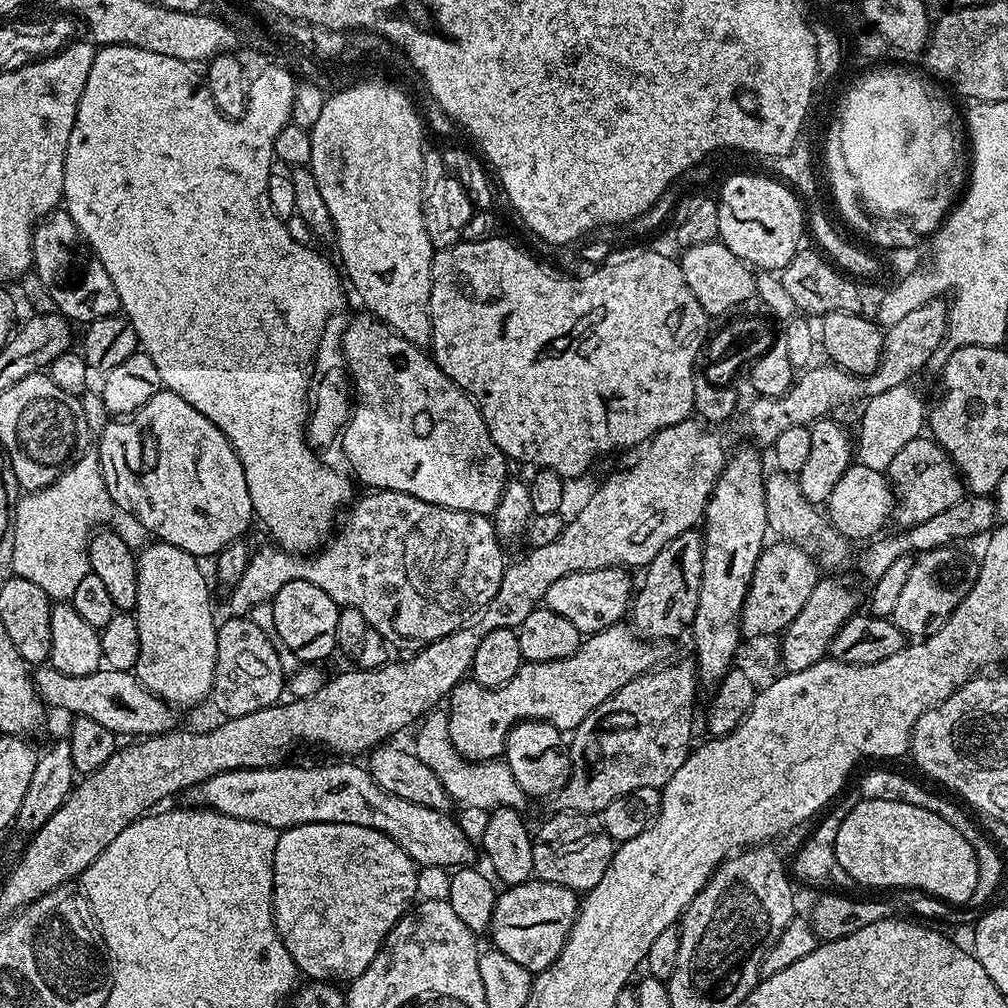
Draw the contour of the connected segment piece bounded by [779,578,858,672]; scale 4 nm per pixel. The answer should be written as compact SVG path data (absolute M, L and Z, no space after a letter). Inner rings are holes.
M822 578L810 590L810 598L806 598L806 606L790 622L790 626L785 628L779 637L780 658L784 672L797 672L806 670L806 666L814 666L817 662L825 659L829 655L834 634L842 630L842 626L847 620L857 615L856 592L848 584L843 584L840 580L828 580Z

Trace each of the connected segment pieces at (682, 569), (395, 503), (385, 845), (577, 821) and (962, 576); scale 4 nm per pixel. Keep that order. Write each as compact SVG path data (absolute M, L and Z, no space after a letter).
M699 531L678 534L646 565L644 585L639 585L630 604L630 624L641 637L653 641L672 640L689 631L698 610L698 590L702 582L702 554L704 541Z
M372 490L355 501L351 505L352 513L348 516L348 521L344 525L341 523L335 529L334 535L312 555L293 554L285 552L283 548L269 546L269 548L256 548L253 551L250 562L246 566L246 574L242 574L242 578L238 578L238 586L234 586L234 590L226 598L228 604L228 612L233 616L248 616L251 608L255 604L267 605L273 596L278 594L278 590L282 590L282 586L286 586L286 582L294 582L301 580L302 582L314 582L314 586L318 586L322 590L326 590L326 594L330 594L330 598L334 598L334 602L339 604L341 608L356 608L358 614L362 614L365 625L369 628L376 629L378 634L382 634L382 638L388 641L389 645L396 644L416 644L415 646L423 646L432 644L438 638L446 638L446 634L454 634L454 630L465 627L479 614L490 602L490 598L494 598L494 594L498 594L498 586L502 586L502 578L504 577L504 569L506 567L506 559L504 560L504 552L501 541L497 539L495 526L488 516L482 514L474 514L473 512L463 512L462 510L450 510L442 506L434 506L430 502L422 502L418 498L414 498L410 494L402 494L401 492L390 492L387 490Z
M303 824L293 828L285 828L277 835L276 849L274 850L274 886L272 887L272 917L274 926L301 973L308 975L312 982L351 982L356 980L370 962L378 954L378 950L384 944L390 930L404 917L410 905L417 899L416 874L418 865L406 854L406 850L398 842L394 842L384 832L370 830L366 826L354 826L353 824Z
M563 810L557 811L557 813L557 816L550 817L540 829L535 829L532 837L532 853L534 854L532 871L535 879L566 886L577 894L586 893L594 886L598 886L598 878L602 878L602 874L606 874L606 866L610 866L612 861L614 841L608 837L604 825L595 815Z
M955 547L935 548L919 553L910 566L910 574L902 585L898 603L894 605L891 621L908 638L932 636L954 614L976 581L977 569L972 568L956 553Z

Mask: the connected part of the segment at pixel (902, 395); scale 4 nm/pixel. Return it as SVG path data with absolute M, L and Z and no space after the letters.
M910 387L886 390L886 394L878 394L863 405L860 438L858 436L854 442L854 456L862 466L870 466L870 470L887 473L890 462L897 457L897 453L925 431L926 404L924 408L923 398Z

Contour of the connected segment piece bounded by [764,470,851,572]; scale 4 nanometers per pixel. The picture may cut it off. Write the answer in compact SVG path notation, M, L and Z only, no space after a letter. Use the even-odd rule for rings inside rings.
M774 470L765 477L764 485L766 486L767 524L769 531L775 537L806 550L826 572L840 569L849 560L851 548L849 541L833 527L821 509L810 503L802 494L799 481L795 477Z

